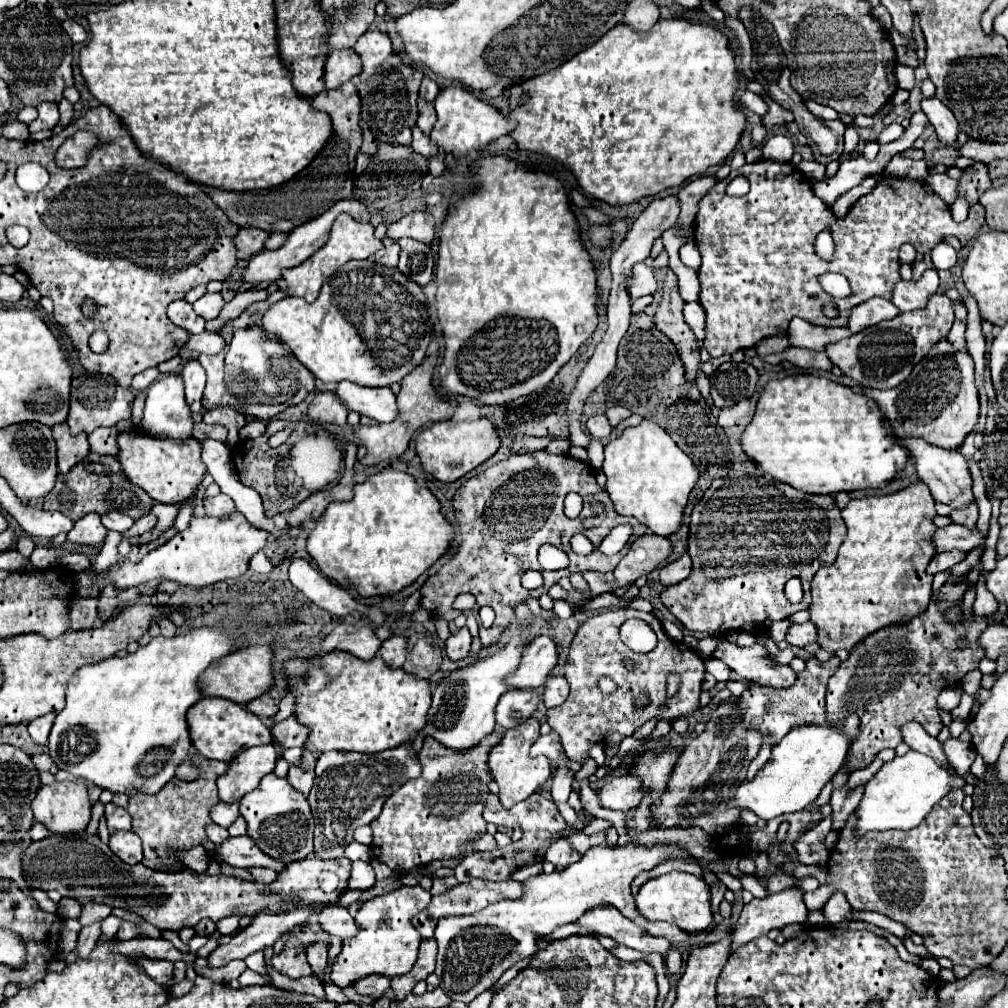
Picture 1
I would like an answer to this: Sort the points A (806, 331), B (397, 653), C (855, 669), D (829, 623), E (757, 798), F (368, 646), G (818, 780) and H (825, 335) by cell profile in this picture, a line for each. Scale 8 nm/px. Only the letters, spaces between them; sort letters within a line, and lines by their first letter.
A H
B
C
D
E G
F

